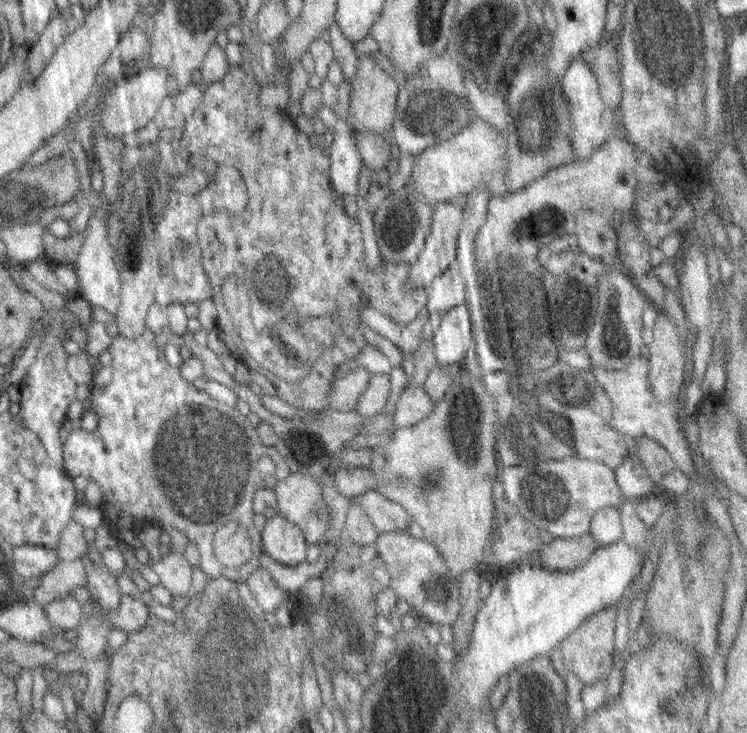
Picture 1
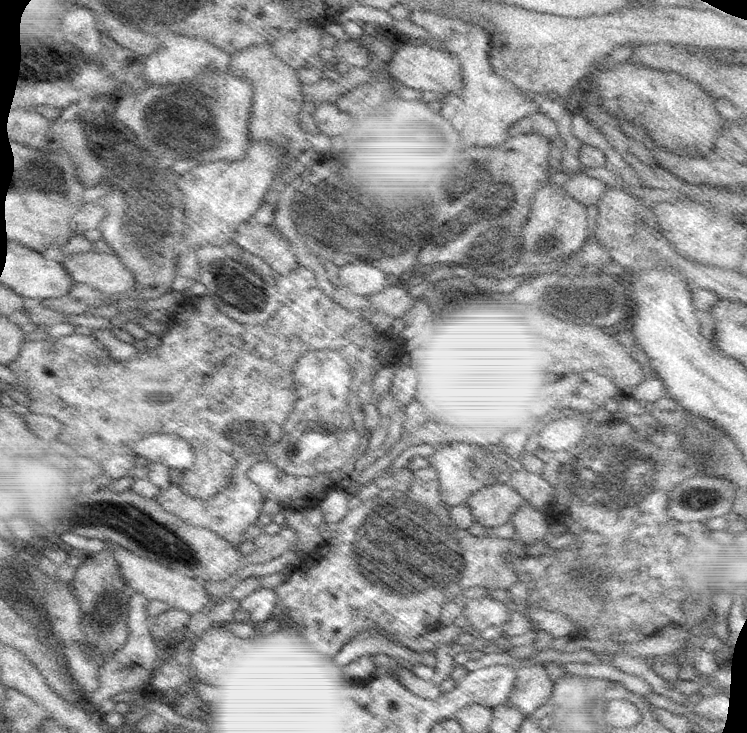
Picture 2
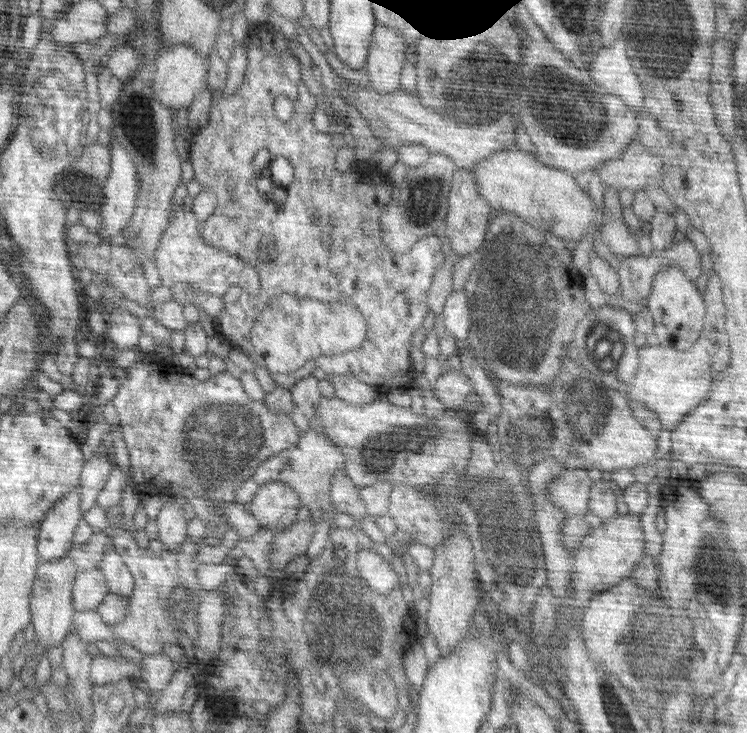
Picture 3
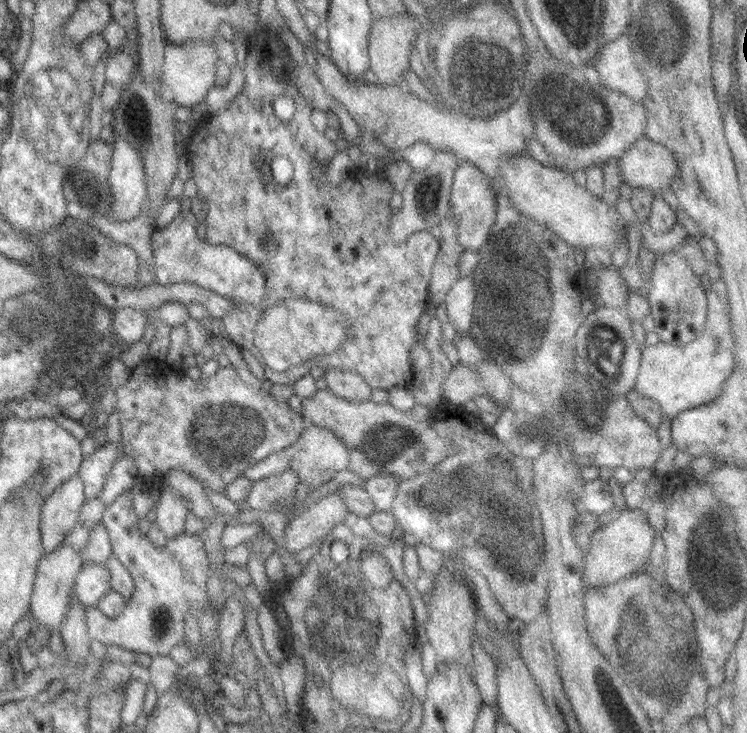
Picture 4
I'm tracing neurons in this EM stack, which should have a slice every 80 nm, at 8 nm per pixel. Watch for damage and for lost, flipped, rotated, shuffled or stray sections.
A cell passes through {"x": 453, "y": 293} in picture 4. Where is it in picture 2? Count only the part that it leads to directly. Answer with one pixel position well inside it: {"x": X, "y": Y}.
{"x": 364, "y": 280}

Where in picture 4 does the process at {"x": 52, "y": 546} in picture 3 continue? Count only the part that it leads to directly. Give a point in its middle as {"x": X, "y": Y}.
{"x": 59, "y": 514}

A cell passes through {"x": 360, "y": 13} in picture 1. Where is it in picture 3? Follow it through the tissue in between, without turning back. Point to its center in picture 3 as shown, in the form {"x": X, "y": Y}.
{"x": 351, "y": 21}

